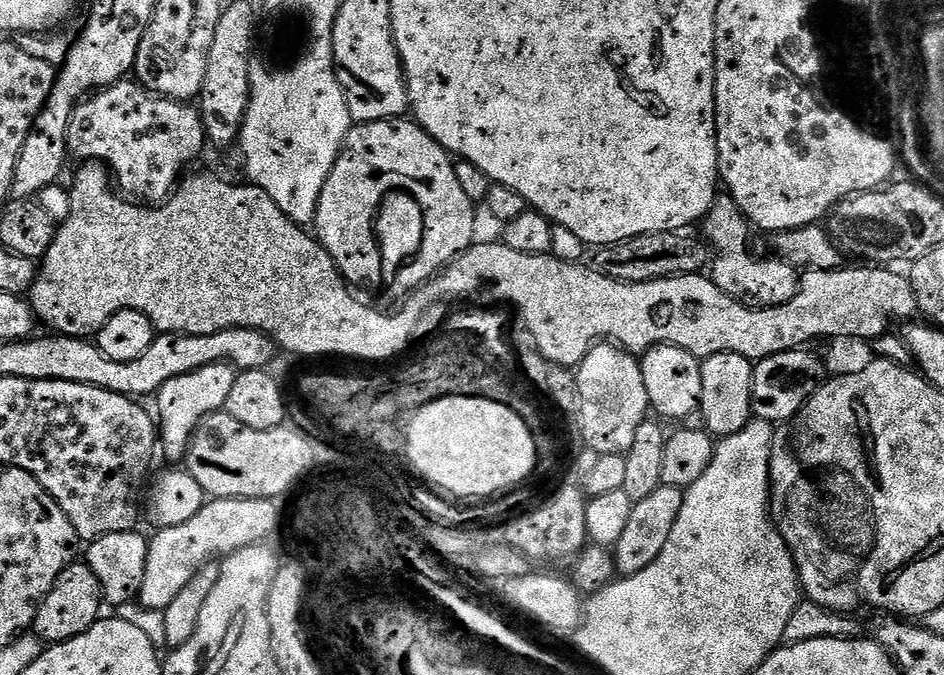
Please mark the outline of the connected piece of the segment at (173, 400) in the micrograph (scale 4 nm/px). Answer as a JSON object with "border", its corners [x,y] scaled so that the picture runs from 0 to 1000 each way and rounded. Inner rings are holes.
{"border":[[[224,539],[214,548],[193,554],[171,572],[164,588],[164,609],[167,612],[167,652],[172,659],[172,676],[178,681],[194,683],[203,659],[203,649],[214,624],[240,600],[244,578],[248,578],[251,547],[245,539]],[[169,609],[169,616],[168,610]]]}

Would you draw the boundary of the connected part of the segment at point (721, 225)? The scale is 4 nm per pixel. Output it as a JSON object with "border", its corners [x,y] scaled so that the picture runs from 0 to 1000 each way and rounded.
{"border":[[[760,289],[754,308],[746,319],[745,338],[745,354],[754,378],[752,413],[756,424],[761,424],[761,430],[765,430],[774,444],[781,444],[792,456],[819,456],[828,453],[837,447],[837,441],[841,441],[847,422],[849,404],[825,382],[808,385],[792,369],[794,333],[774,290]]]}

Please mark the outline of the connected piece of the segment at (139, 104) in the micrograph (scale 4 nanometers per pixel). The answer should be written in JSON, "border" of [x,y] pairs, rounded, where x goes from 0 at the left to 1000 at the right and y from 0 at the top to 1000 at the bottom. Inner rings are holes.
{"border":[[[132,116],[125,120],[121,127],[110,130],[109,135],[101,138],[96,145],[83,156],[76,170],[76,179],[72,188],[72,222],[77,239],[81,240],[105,240],[114,250],[115,256],[121,262],[121,273],[124,280],[132,292],[139,293],[144,299],[151,299],[157,305],[168,305],[186,283],[188,273],[191,271],[193,262],[196,259],[198,243],[203,243],[216,225],[218,218],[217,190],[213,178],[211,164],[202,153],[192,151],[189,148],[176,148],[173,142],[164,141],[156,135],[151,124],[141,121],[139,117]]]}

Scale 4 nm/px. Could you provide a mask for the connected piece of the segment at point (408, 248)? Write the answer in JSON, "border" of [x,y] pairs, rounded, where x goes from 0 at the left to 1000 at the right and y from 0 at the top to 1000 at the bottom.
{"border":[[[432,175],[401,178],[391,184],[374,182],[373,191],[367,199],[367,210],[354,240],[354,252],[350,252],[350,264],[345,264],[345,276],[341,276],[341,287],[337,293],[337,305],[335,307],[333,348],[350,376],[350,382],[355,388],[360,407],[378,434],[398,433],[399,447],[397,446],[397,449],[399,452],[419,449],[423,452],[429,440],[447,425],[451,416],[457,415],[465,403],[469,403],[484,379],[488,379],[495,367],[500,366],[505,354],[503,311],[505,310],[502,302],[489,281],[488,271],[485,270],[480,233],[463,207],[456,204],[456,199],[451,199],[451,193],[444,184]]]}

